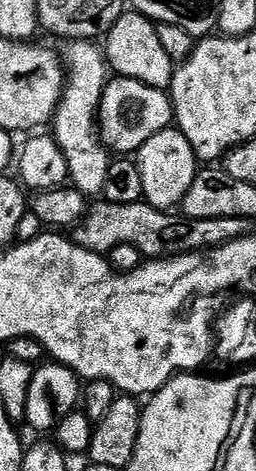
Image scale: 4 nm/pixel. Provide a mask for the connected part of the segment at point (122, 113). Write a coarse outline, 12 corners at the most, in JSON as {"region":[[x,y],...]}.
{"region":[[111,76],[96,106],[107,150],[137,154],[174,124],[167,90]]}

